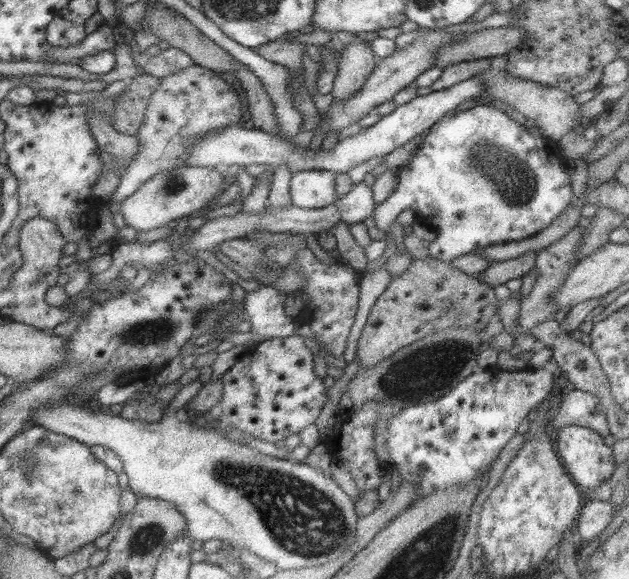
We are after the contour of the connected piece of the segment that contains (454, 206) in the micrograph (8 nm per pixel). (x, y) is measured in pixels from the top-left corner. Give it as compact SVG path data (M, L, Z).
M480 104L467 111L445 114L442 119L438 120L434 126L428 129L428 133L424 135L422 143L418 143L418 149L414 151L410 161L396 170L397 184L395 190L382 203L376 204L376 207L372 209L371 216L374 226L387 233L390 231L390 224L396 220L397 215L403 209L414 210L414 213L416 213L415 222L432 229L439 235L427 244L430 257L445 262L450 262L451 259L459 255L466 255L474 249L478 249L478 247L488 247L488 245L496 243L504 244L505 242L522 241L526 237L532 237L532 235L538 233L544 227L548 227L550 222L557 218L561 211L569 204L570 200L574 198L569 175L566 173L568 169L567 160L551 140L547 139L544 135L532 136L524 126L518 125L516 121L512 121L508 116L508 110L498 104Z

